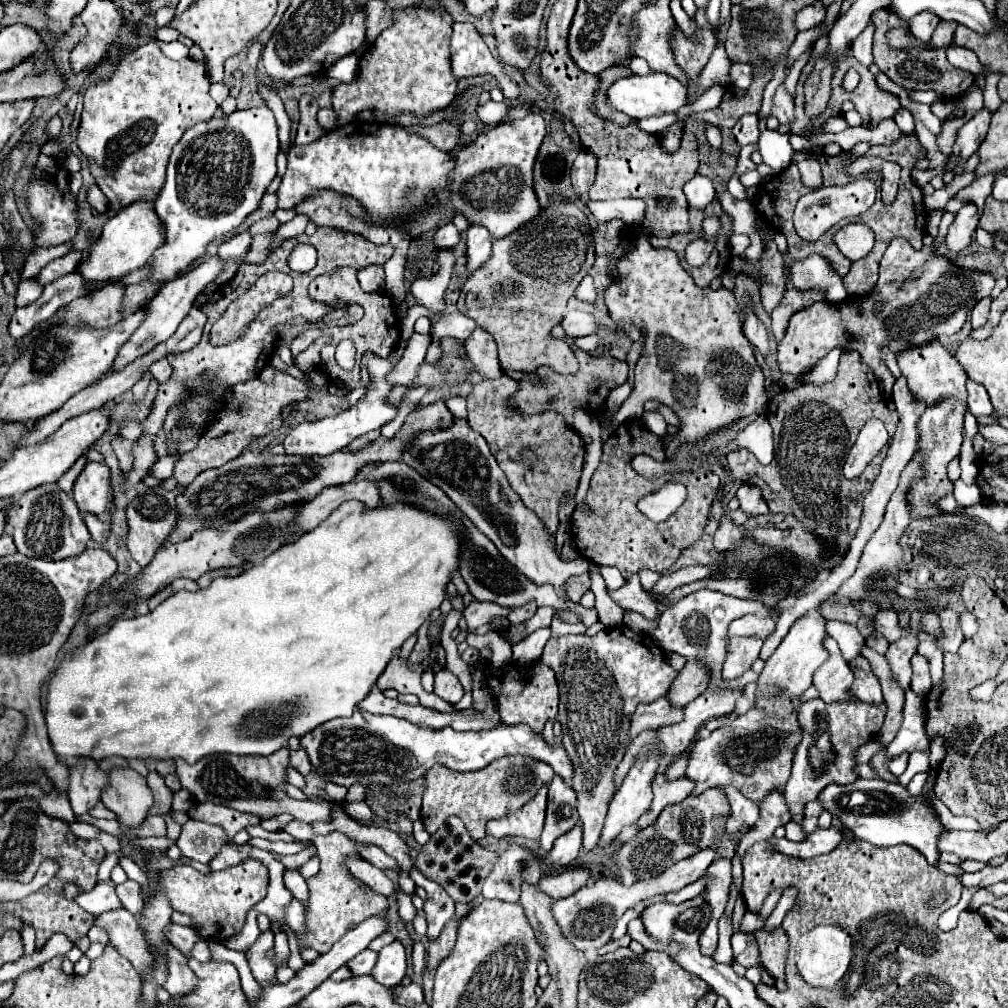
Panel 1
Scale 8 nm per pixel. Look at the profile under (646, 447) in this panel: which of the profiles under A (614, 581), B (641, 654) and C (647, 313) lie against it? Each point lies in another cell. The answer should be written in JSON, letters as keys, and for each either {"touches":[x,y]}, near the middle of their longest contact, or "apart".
{"A":{"touches":[617,568]},"B":"apart","C":{"touches":[663,448]}}

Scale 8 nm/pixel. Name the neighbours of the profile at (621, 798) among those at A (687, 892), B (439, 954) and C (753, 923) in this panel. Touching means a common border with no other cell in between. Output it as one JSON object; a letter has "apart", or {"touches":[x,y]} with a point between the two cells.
{"A":"apart","B":"apart","C":"apart"}

